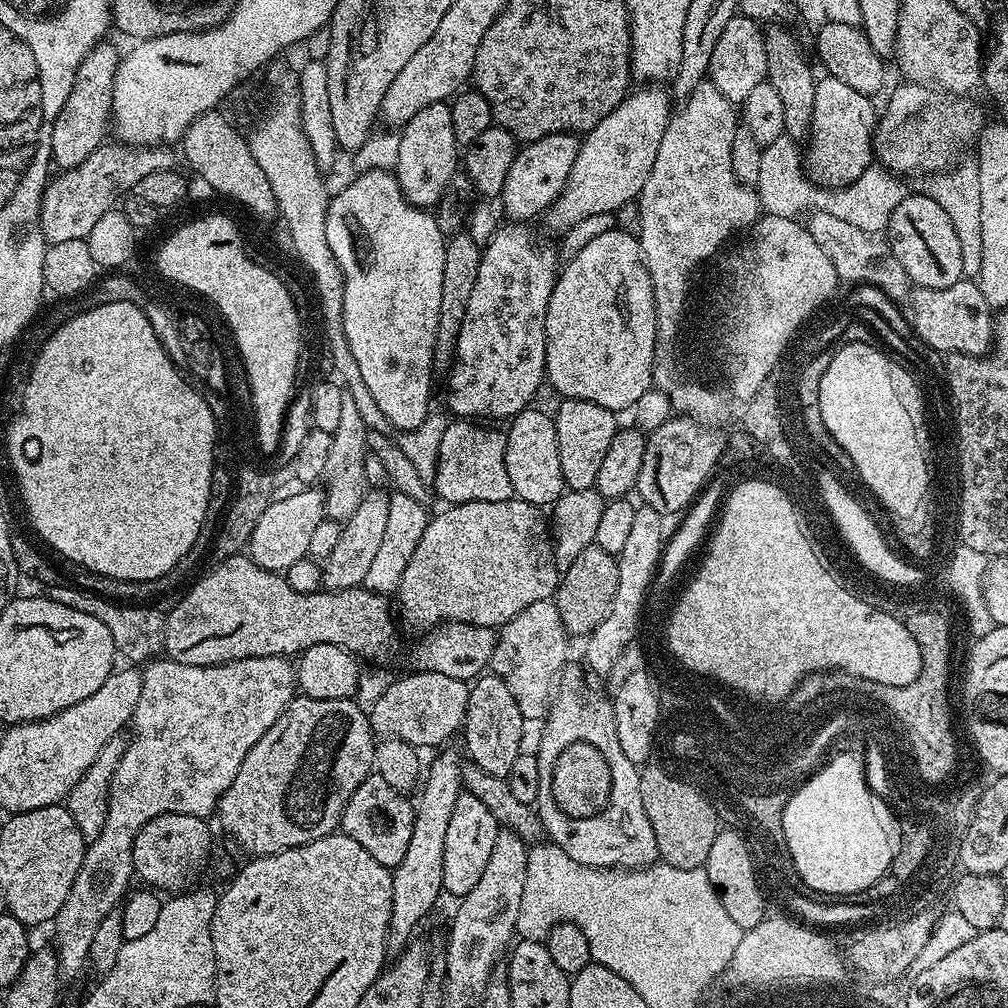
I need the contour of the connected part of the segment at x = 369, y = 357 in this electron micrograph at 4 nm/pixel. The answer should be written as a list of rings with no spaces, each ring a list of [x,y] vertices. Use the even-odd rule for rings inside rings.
[[[387,169],[360,172],[348,186],[329,199],[326,216],[326,240],[331,253],[344,275],[344,297],[342,298],[342,326],[346,334],[346,342],[350,346],[350,354],[354,354],[354,362],[358,362],[358,371],[362,374],[366,387],[374,398],[375,405],[382,410],[393,429],[401,433],[412,431],[420,426],[430,413],[428,403],[432,400],[432,376],[434,369],[431,360],[434,358],[436,331],[438,330],[438,314],[442,310],[442,258],[446,237],[438,230],[438,222],[431,211],[414,206],[402,194],[401,186],[395,175]]]

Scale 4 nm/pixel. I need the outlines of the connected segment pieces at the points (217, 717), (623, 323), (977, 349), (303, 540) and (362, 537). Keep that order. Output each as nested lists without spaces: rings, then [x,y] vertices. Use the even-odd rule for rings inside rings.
[[[156,658],[143,665],[144,689],[138,698],[138,706],[132,715],[130,725],[132,740],[130,736],[122,758],[116,767],[116,772],[112,775],[112,783],[108,785],[108,813],[106,814],[106,822],[102,826],[102,834],[98,834],[98,838],[91,840],[85,847],[82,866],[78,870],[78,878],[74,878],[74,886],[70,886],[70,894],[66,894],[66,902],[62,906],[62,910],[58,910],[54,921],[54,929],[56,928],[54,951],[57,960],[60,961],[61,973],[65,977],[76,976],[83,968],[86,968],[89,963],[90,942],[93,941],[94,934],[97,932],[97,927],[101,925],[102,918],[109,914],[110,910],[117,908],[129,891],[130,885],[128,883],[134,880],[134,876],[131,871],[126,870],[126,858],[131,857],[132,843],[138,834],[138,830],[142,830],[142,826],[146,826],[146,822],[150,822],[150,818],[158,818],[158,814],[166,814],[167,812],[194,814],[205,818],[211,817],[211,812],[213,815],[217,811],[220,796],[226,794],[226,790],[230,790],[230,782],[234,782],[234,774],[238,774],[246,754],[250,754],[250,750],[256,745],[258,738],[262,738],[262,734],[266,734],[266,730],[270,730],[270,726],[274,726],[274,722],[282,714],[282,710],[286,710],[286,706],[297,695],[298,685],[295,679],[288,678],[288,680],[284,680],[284,672],[276,664],[279,663],[272,658],[246,658],[245,660],[231,660],[225,664],[190,666],[189,664],[180,664],[177,660]]]
[[[619,226],[612,228],[606,234],[591,239],[589,243],[572,260],[567,261],[559,269],[556,285],[550,294],[550,306],[546,310],[546,373],[547,383],[552,383],[556,392],[561,392],[561,397],[569,400],[585,400],[594,402],[606,410],[620,414],[623,408],[632,408],[654,384],[654,369],[656,366],[656,307],[654,306],[654,290],[650,282],[648,267],[644,264],[644,253],[640,250],[639,239],[631,231]]]
[[[962,278],[949,288],[916,288],[911,293],[910,323],[922,342],[926,342],[937,354],[966,354],[967,356],[989,355],[992,346],[993,309],[989,307],[986,298],[982,296],[976,280]]]
[[[308,486],[296,490],[293,496],[273,499],[266,510],[262,510],[262,518],[258,518],[258,526],[254,526],[254,534],[250,534],[250,542],[246,549],[247,555],[258,566],[271,572],[287,573],[294,562],[305,559],[310,550],[310,537],[318,522],[326,516],[326,496],[319,487]]]
[[[384,490],[365,491],[364,497],[358,502],[358,510],[354,510],[354,514],[343,521],[334,550],[330,550],[328,557],[322,561],[320,583],[327,591],[341,592],[363,585],[366,573],[380,549],[386,531],[386,518],[390,518],[389,493],[380,491]]]

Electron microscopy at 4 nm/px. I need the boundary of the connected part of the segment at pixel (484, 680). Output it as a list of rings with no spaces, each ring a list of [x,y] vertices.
[[[481,674],[471,681],[462,737],[464,736],[464,744],[468,747],[469,758],[485,772],[486,777],[507,778],[513,775],[518,764],[516,759],[520,756],[520,743],[524,740],[524,727],[526,727],[526,721],[522,710],[518,710],[518,702],[514,702],[514,694],[510,694],[510,686],[506,686],[506,682],[502,678],[491,674]]]

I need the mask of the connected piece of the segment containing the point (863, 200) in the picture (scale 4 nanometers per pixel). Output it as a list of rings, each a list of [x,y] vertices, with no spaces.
[[[782,133],[763,145],[758,182],[754,186],[761,209],[769,216],[792,219],[812,211],[830,213],[863,232],[880,234],[887,229],[894,210],[910,194],[910,188],[901,177],[892,175],[878,164],[868,167],[854,182],[840,189],[821,188],[813,184],[805,172],[801,145],[789,134]]]

